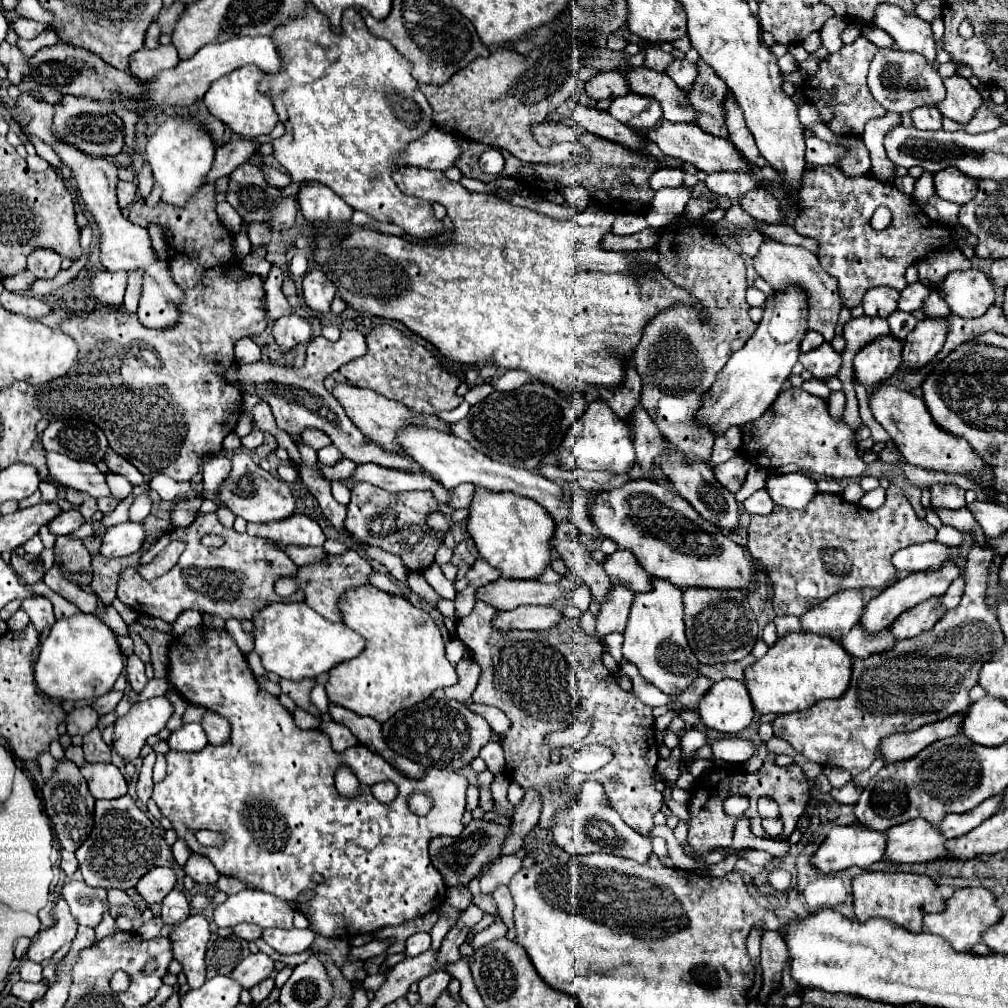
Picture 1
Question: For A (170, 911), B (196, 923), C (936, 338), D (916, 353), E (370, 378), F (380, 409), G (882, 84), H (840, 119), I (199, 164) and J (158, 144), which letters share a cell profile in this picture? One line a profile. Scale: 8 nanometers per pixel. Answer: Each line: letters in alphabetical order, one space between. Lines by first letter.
A
B
C D
E
F
G
H
I J

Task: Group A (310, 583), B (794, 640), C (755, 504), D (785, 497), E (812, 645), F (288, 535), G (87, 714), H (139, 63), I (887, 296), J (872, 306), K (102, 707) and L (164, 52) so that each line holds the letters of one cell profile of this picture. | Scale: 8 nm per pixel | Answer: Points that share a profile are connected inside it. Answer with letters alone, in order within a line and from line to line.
A
B E
C
D
F
G
H L
I J
K

